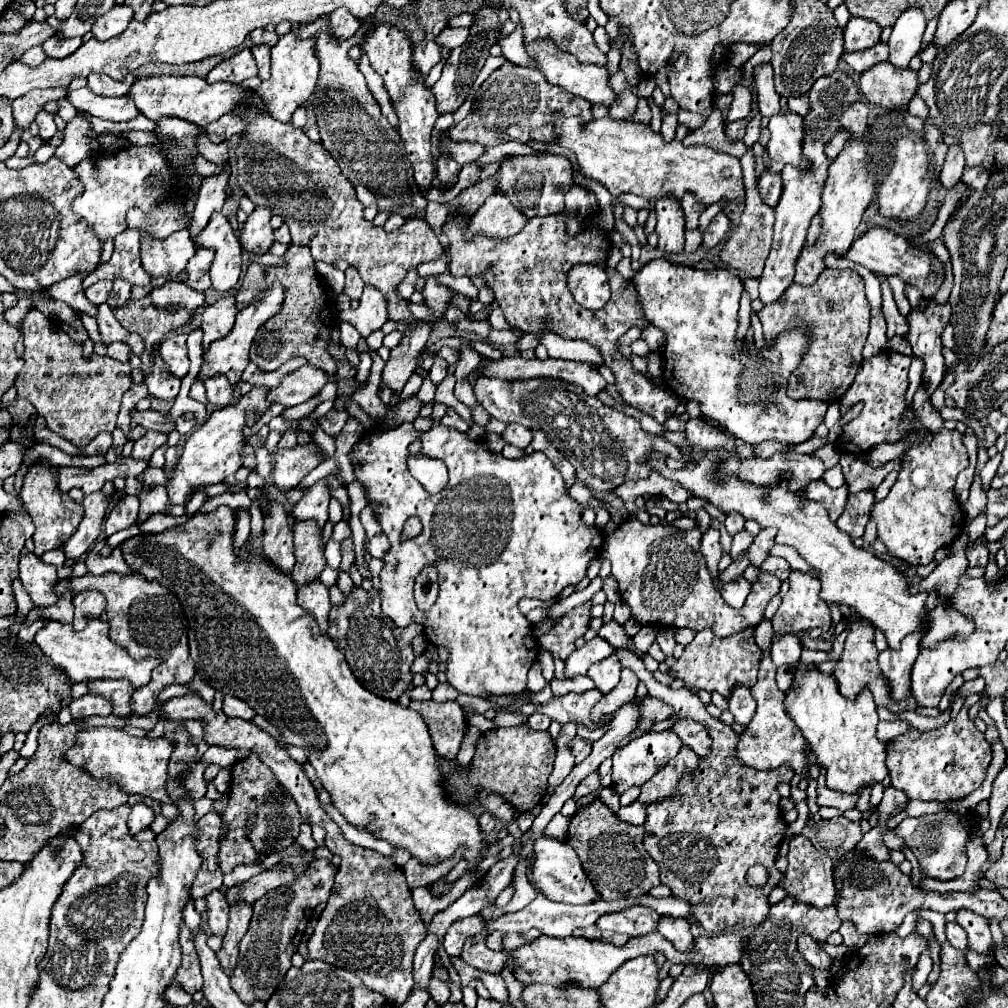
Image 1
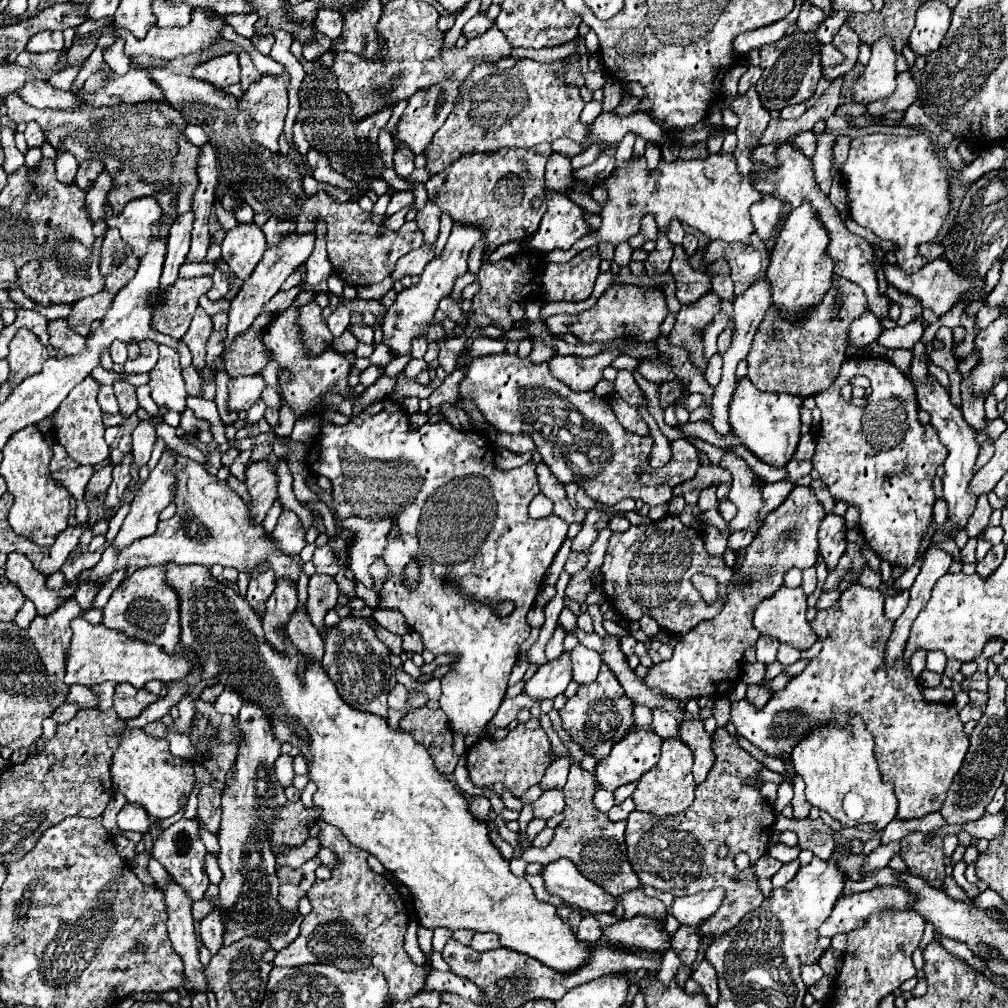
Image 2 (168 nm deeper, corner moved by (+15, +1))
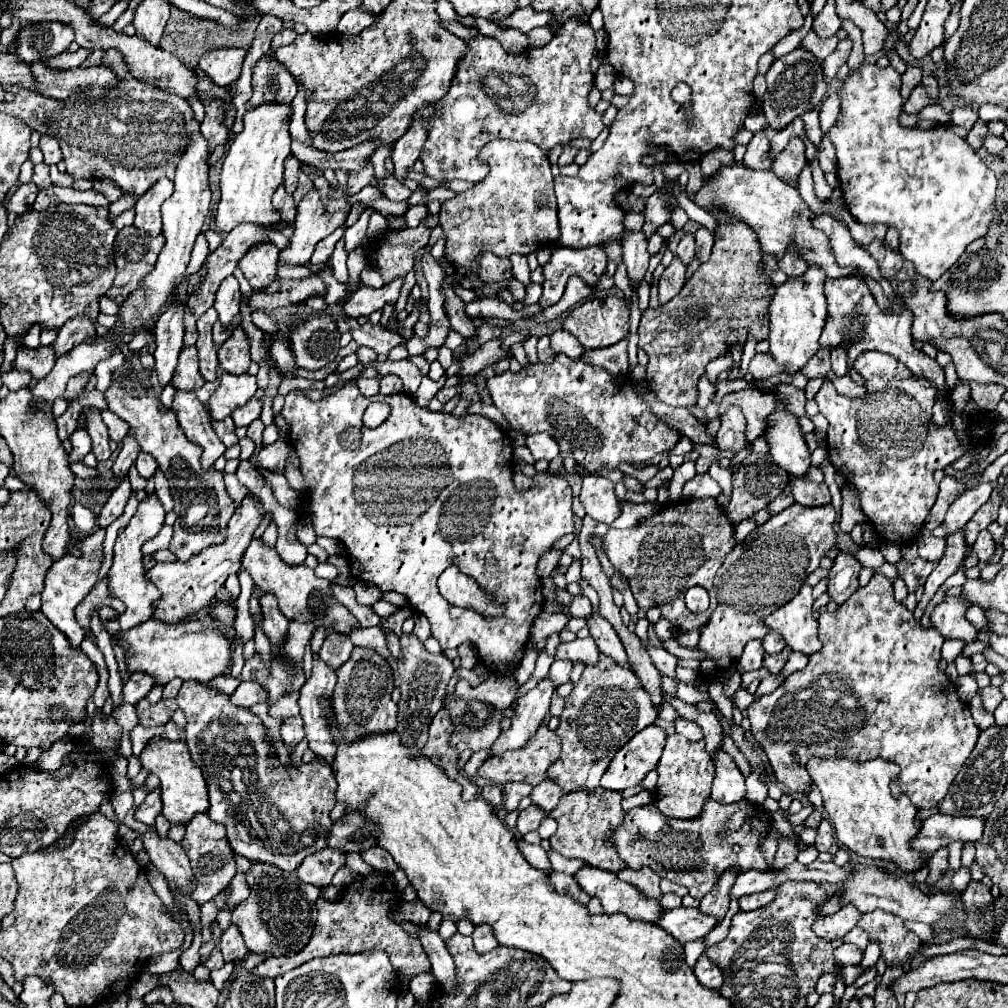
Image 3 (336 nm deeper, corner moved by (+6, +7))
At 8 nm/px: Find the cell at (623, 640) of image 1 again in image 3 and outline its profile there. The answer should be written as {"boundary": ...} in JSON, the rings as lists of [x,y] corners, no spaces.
{"boundary":[[[574,596],[574,600],[568,604],[568,608],[570,608],[570,616],[574,616],[574,618],[586,618],[592,614],[592,606],[586,596]]]}

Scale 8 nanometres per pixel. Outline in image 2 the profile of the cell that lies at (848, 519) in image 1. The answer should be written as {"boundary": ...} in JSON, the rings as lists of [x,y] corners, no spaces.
{"boundary":[[[829,514],[825,516],[825,520],[821,522],[819,528],[819,554],[825,560],[827,568],[833,570],[839,562],[839,558],[845,552],[845,520],[841,516]]]}

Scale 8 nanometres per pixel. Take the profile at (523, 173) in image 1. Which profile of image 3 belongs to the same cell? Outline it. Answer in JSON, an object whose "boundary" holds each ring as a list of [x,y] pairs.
{"boundary":[[[492,140],[480,148],[478,158],[488,164],[484,180],[462,194],[442,202],[440,226],[446,236],[444,256],[466,272],[478,272],[478,256],[492,252],[500,258],[530,254],[558,240],[558,216],[552,190],[548,152],[532,142]]]}

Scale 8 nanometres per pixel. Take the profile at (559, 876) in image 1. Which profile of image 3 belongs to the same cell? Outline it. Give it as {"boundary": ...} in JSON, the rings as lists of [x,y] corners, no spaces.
{"boundary":[[[584,864],[574,874],[574,880],[588,896],[600,900],[606,914],[626,914],[644,922],[654,922],[662,914],[658,900],[646,900],[634,886],[618,880],[616,874]]]}

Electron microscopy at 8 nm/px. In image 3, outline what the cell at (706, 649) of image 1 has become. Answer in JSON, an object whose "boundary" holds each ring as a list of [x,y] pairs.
{"boundary":[[[794,502],[780,514],[774,514],[766,524],[752,530],[744,542],[734,546],[714,580],[718,608],[710,622],[700,630],[696,650],[706,654],[706,658],[700,660],[700,676],[716,674],[720,670],[716,664],[720,656],[738,660],[750,640],[764,638],[770,632],[764,624],[766,614],[786,604],[786,600],[792,600],[806,576],[818,568],[820,558],[836,544],[834,518],[836,514],[830,504],[802,506]]]}

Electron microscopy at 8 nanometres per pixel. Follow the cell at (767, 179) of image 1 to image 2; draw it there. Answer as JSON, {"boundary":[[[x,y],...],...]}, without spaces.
{"boundary":[[[763,196],[761,202],[751,206],[751,218],[757,230],[757,236],[767,242],[773,238],[775,230],[781,230],[783,226],[783,216],[781,216],[781,200],[773,198],[773,196]]]}

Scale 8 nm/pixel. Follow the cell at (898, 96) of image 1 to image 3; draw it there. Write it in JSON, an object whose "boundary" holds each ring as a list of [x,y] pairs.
{"boundary":[[[918,84],[918,86],[910,92],[910,98],[908,98],[908,102],[906,102],[906,112],[908,112],[908,114],[918,114],[920,108],[924,108],[924,106],[928,106],[928,104],[932,104],[932,100],[928,98],[924,86]]]}

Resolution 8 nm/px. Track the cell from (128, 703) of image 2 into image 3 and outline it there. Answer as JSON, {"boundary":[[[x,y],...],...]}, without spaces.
{"boundary":[[[142,698],[136,704],[136,714],[142,726],[156,726],[156,724],[166,724],[176,708],[178,704],[174,698],[162,698],[156,704],[150,704],[146,698]]]}

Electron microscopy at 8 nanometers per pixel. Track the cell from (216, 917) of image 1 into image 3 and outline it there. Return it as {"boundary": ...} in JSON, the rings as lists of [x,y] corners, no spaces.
{"boundary":[[[230,924],[222,936],[220,936],[220,952],[224,954],[226,962],[234,962],[238,958],[244,958],[246,954],[246,944],[242,940],[242,934],[238,932],[238,928],[234,924]]]}

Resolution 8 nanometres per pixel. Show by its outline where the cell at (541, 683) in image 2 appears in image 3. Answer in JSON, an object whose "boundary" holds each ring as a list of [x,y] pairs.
{"boundary":[[[546,676],[518,700],[516,714],[512,716],[512,728],[504,730],[498,736],[498,740],[492,744],[492,754],[502,754],[506,750],[522,748],[522,744],[530,740],[530,736],[536,732],[538,724],[544,720],[548,712],[554,690],[556,684],[552,682],[550,676]]]}

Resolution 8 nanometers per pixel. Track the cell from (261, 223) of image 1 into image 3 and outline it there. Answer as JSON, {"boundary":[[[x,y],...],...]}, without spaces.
{"boundary":[[[258,242],[242,256],[238,268],[244,272],[250,286],[262,290],[276,278],[276,262],[278,262],[278,246],[274,242]]]}

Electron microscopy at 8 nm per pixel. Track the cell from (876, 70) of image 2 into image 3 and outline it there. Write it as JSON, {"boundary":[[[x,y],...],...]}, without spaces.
{"boundary":[[[864,64],[856,72],[850,72],[844,86],[838,90],[838,96],[842,100],[844,120],[842,120],[842,124],[832,126],[828,136],[830,136],[830,140],[834,142],[834,148],[836,148],[838,178],[840,178],[846,208],[862,224],[878,224],[878,222],[882,222],[886,226],[894,226],[898,230],[898,234],[900,234],[900,254],[902,254],[902,258],[912,262],[916,272],[926,276],[928,280],[940,278],[964,254],[964,250],[966,250],[966,246],[970,242],[974,242],[976,238],[982,238],[988,232],[988,226],[992,222],[992,208],[994,208],[994,202],[996,202],[996,186],[998,186],[994,172],[982,162],[982,158],[972,150],[972,146],[964,138],[960,138],[956,132],[944,130],[942,126],[936,126],[934,130],[916,130],[916,128],[902,128],[898,124],[898,114],[902,110],[902,98],[900,98],[900,74],[894,68],[876,68],[876,64]]]}

